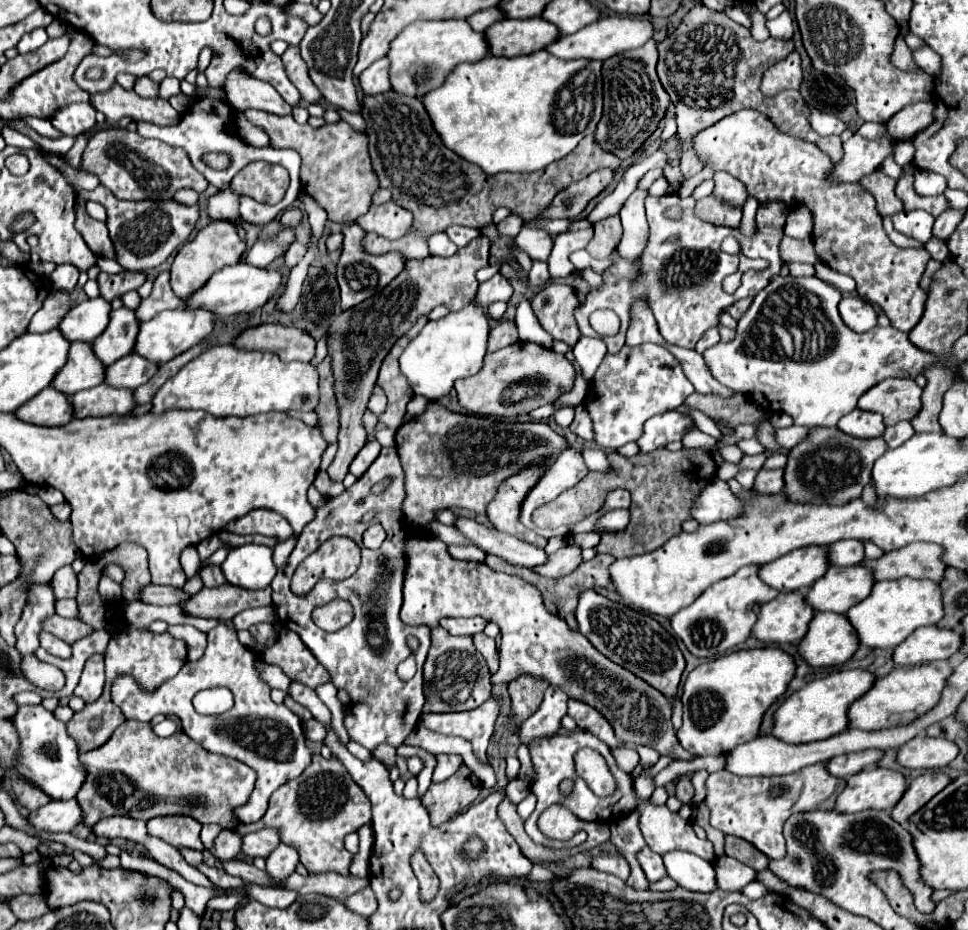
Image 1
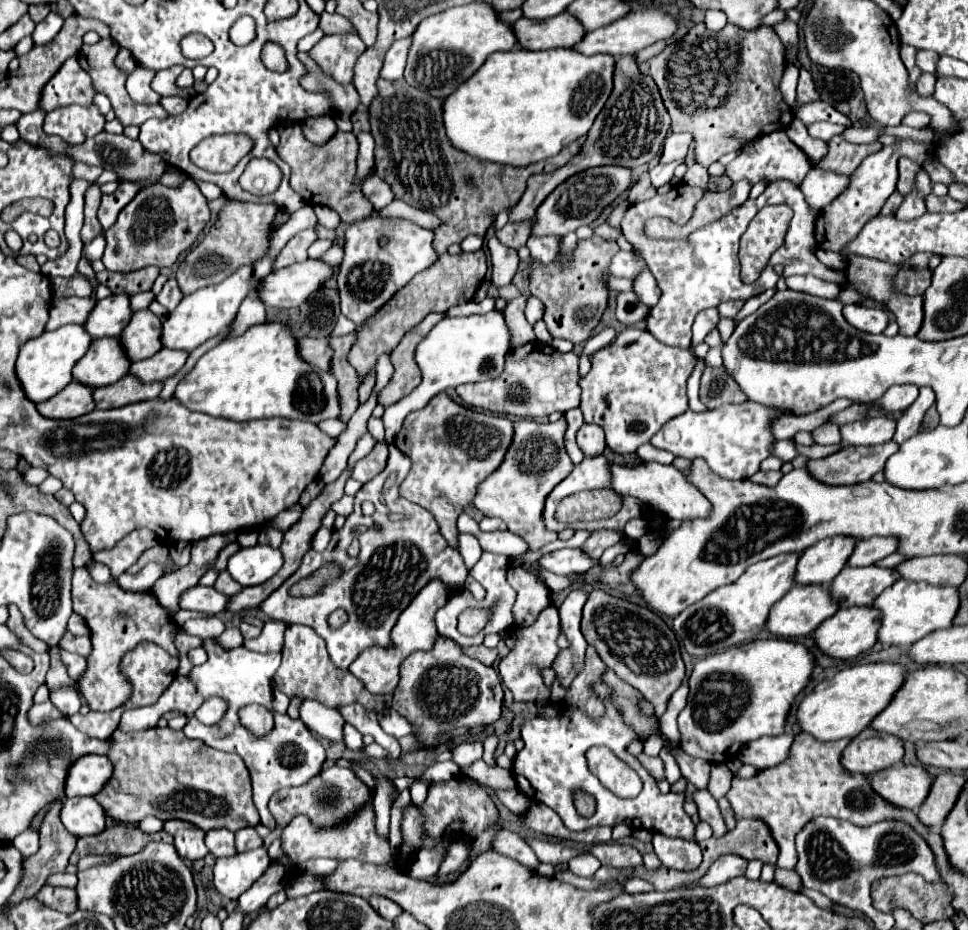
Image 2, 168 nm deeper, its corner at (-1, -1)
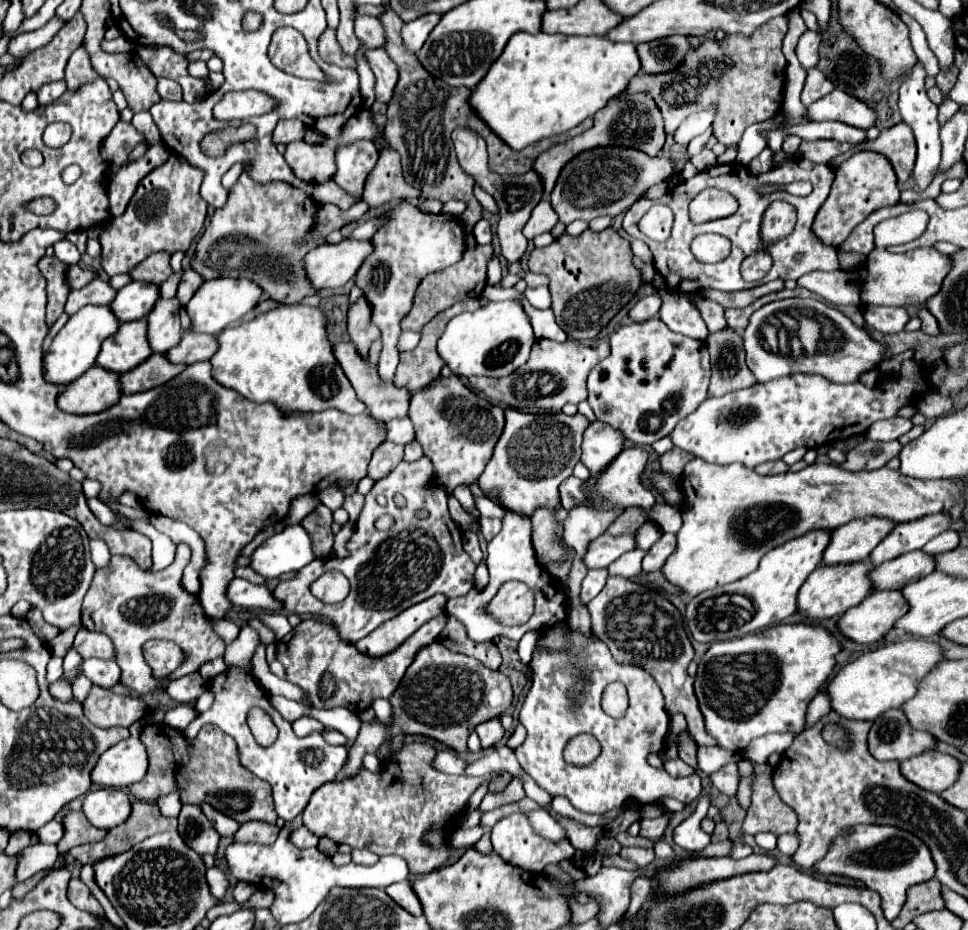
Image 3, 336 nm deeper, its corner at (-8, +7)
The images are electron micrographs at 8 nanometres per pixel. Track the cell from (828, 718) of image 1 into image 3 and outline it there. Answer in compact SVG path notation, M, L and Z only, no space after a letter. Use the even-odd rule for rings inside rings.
M905 640L867 652L845 664L829 682L831 710L847 720L875 720L885 710L899 708L915 696L921 678L941 660L941 648L927 640Z

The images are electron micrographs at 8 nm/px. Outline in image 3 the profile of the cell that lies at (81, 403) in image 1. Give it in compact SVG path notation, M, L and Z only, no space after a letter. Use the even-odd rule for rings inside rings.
M151 354L137 368L121 374L119 376L119 386L121 386L123 394L145 392L149 388L157 388L157 386L169 382L171 378L181 374L183 368L185 368L183 364L171 364L165 358L165 354Z

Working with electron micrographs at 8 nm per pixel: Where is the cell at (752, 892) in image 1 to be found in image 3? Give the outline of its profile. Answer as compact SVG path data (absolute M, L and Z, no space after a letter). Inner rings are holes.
M757 834L755 842L763 852L771 852L771 850L775 850L777 838L775 838L775 834Z

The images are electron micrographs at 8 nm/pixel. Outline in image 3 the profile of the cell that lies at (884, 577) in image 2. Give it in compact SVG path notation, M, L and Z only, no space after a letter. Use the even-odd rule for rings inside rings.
M917 550L871 568L869 580L873 590L901 590L905 584L933 572L933 568L933 556Z

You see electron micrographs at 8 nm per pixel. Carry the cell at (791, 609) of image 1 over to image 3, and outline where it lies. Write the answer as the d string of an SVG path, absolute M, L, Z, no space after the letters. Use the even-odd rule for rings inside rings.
M857 562L857 564L839 564L839 566L819 566L809 574L805 584L799 590L797 596L797 612L821 620L821 618L839 618L847 608L857 606L865 596L871 592L871 582L867 578L867 572L871 570L871 564Z

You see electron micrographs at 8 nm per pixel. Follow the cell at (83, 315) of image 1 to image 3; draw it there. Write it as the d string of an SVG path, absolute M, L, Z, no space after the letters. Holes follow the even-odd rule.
M129 282L117 292L111 310L119 318L119 322L141 320L151 312L157 298L159 298L159 288L155 284Z

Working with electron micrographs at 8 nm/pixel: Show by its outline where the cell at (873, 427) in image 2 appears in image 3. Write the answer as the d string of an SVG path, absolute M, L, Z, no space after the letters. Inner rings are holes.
M887 418L881 422L875 422L869 430L867 430L867 438L869 440L881 440L881 442L889 442L889 440L897 440L899 436L903 436L905 432L911 430L911 420L909 418Z

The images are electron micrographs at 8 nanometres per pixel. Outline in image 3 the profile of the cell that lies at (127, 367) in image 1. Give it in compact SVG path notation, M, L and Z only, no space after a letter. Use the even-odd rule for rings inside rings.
M185 332L181 342L165 352L173 364L193 364L199 360L209 360L217 350L215 336Z

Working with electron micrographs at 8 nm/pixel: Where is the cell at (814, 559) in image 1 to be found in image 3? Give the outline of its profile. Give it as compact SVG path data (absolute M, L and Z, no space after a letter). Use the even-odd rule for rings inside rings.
M877 516L857 518L853 522L847 522L845 526L839 526L831 532L831 540L825 548L821 564L837 566L863 562L893 526L895 524L891 520Z

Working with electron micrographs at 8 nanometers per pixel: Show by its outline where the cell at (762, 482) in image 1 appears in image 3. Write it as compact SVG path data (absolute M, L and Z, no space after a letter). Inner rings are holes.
M783 460L765 462L765 464L761 464L761 466L755 468L757 474L783 474L783 472L787 472L787 470L789 470L789 466L787 466Z

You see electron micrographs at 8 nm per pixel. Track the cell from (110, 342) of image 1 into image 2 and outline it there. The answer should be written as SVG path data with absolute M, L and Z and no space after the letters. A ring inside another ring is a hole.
M138 310L130 320L130 326L122 332L122 344L130 360L142 360L154 356L162 348L162 322L150 310Z

